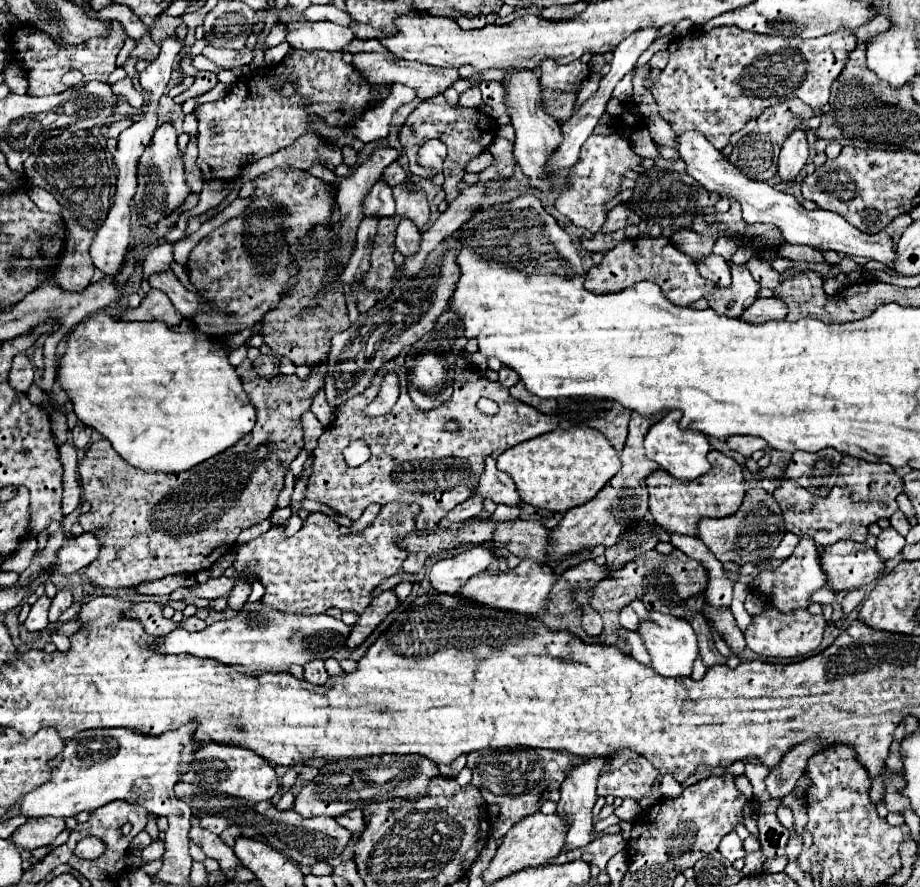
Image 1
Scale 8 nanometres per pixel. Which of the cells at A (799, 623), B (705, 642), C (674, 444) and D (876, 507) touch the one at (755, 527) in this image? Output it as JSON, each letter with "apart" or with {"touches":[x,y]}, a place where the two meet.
{"A":"apart","B":"apart","C":"apart","D":{"touches":[780,512]}}

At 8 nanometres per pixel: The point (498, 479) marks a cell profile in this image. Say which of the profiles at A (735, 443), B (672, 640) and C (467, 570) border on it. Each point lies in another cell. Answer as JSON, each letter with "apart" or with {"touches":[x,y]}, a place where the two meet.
{"A":"apart","B":"apart","C":"apart"}

